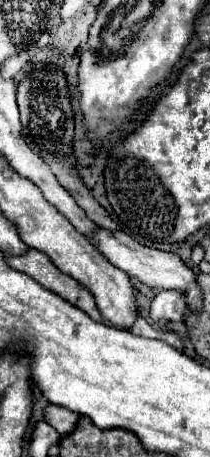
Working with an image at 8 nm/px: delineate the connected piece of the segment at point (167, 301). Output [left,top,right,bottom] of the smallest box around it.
[151,291,185,323]

